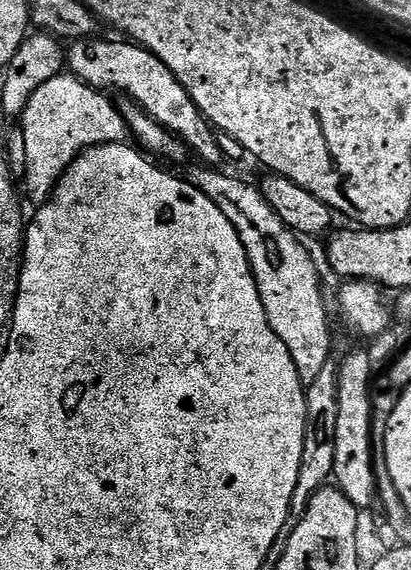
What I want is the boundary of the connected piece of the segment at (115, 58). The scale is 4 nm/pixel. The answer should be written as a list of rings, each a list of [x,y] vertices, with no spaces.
[[[77,39],[71,43],[67,63],[71,73],[103,92],[116,90],[131,101],[137,102],[150,118],[174,134],[183,145],[193,148],[205,165],[212,168],[225,163],[219,146],[217,131],[200,112],[198,105],[188,96],[187,90],[175,74],[158,56],[129,40]]]

